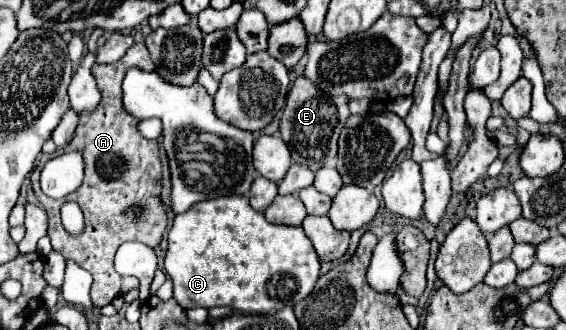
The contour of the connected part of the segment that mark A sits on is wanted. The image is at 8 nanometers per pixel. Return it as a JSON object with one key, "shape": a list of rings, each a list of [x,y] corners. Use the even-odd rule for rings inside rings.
{"shape":[[[135,43],[117,63],[111,65],[93,65],[93,77],[97,81],[97,87],[101,91],[101,103],[97,105],[97,109],[93,111],[83,111],[79,113],[79,125],[75,129],[75,135],[71,139],[71,143],[67,145],[67,149],[83,149],[83,157],[85,157],[85,181],[83,185],[77,189],[77,193],[71,193],[65,201],[73,199],[81,205],[83,215],[85,215],[85,223],[87,229],[79,235],[73,237],[69,235],[63,225],[61,225],[61,217],[59,217],[59,207],[65,201],[57,201],[57,199],[49,199],[47,195],[43,195],[43,191],[39,189],[39,173],[41,167],[37,165],[31,173],[31,185],[33,185],[33,193],[39,199],[39,203],[45,207],[47,215],[49,215],[49,237],[51,237],[51,245],[55,251],[59,251],[67,261],[75,261],[79,267],[83,267],[85,271],[89,271],[93,275],[93,287],[91,287],[91,299],[97,307],[103,307],[107,303],[111,303],[115,297],[121,297],[123,293],[139,287],[139,283],[133,277],[121,277],[115,269],[113,269],[113,257],[115,251],[119,249],[121,243],[125,241],[141,241],[149,247],[157,247],[161,243],[163,231],[167,227],[167,215],[165,209],[159,201],[159,179],[161,179],[161,163],[159,163],[159,143],[157,141],[149,141],[143,139],[137,131],[137,119],[131,117],[129,113],[125,113],[125,107],[121,103],[121,81],[125,75],[125,69],[129,67],[141,67],[145,71],[153,71],[153,61],[149,61],[149,53],[145,49],[143,43]]]}

